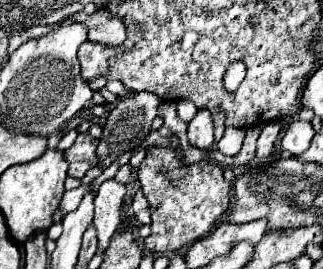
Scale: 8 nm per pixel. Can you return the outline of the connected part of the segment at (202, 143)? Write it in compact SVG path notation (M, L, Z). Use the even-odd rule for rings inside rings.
M199 109L199 111L197 111L197 115L193 117L193 121L189 123L187 137L189 137L189 143L191 143L193 147L199 147L199 149L209 149L209 147L213 147L215 139L211 111L207 111L207 109Z

